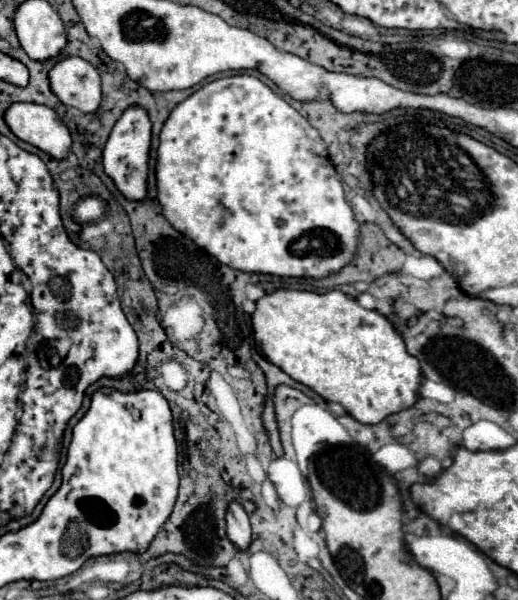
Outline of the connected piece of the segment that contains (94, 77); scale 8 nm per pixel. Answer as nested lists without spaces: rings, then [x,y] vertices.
[[[68,57],[60,63],[54,65],[54,69],[50,71],[50,87],[56,93],[56,97],[64,103],[64,105],[72,105],[74,107],[74,79],[76,75],[86,77],[84,79],[84,89],[94,91],[98,95],[98,105],[102,101],[102,89],[100,89],[100,75],[98,71],[84,59],[80,57]]]

